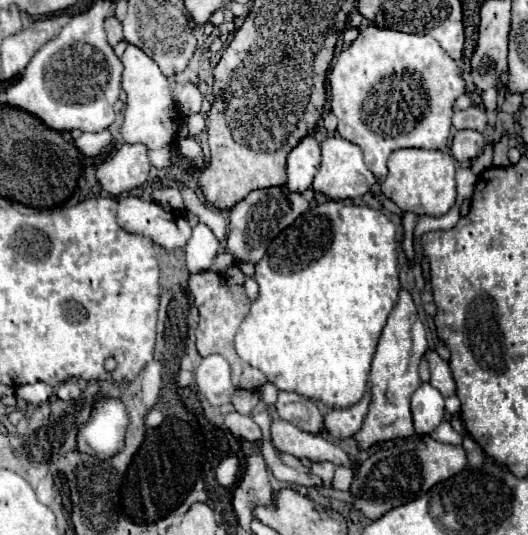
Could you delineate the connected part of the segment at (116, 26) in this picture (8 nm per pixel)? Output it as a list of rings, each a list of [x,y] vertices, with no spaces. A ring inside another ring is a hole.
[[[116,16],[106,18],[106,34],[108,34],[108,42],[112,46],[116,46],[120,40],[124,40],[124,36],[122,36],[122,22]]]

